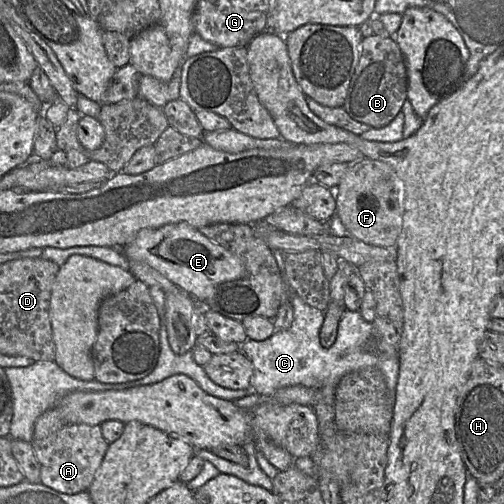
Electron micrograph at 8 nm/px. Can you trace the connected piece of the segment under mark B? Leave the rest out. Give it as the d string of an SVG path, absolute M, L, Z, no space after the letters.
M371 35L362 39L359 59L343 104L348 115L371 128L388 125L407 99L407 74L403 55L394 37Z

